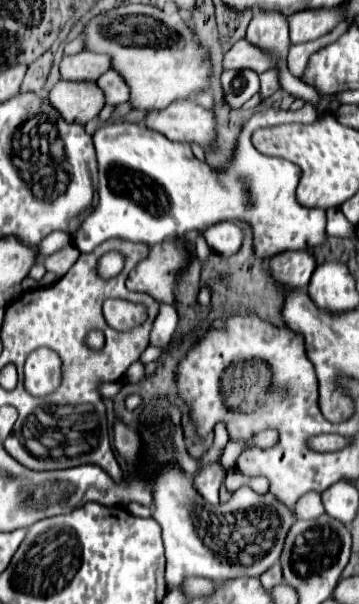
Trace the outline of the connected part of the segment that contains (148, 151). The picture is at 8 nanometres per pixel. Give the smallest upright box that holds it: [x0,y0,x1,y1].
[76,103,328,259]

